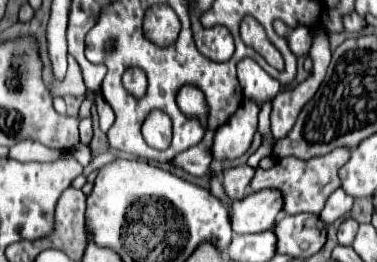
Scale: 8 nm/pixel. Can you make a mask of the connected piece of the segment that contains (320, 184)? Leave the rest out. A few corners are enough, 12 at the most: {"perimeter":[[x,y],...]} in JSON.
{"perimeter":[[348,148],[256,170],[252,190],[278,188],[284,212],[320,214],[340,188]]}

